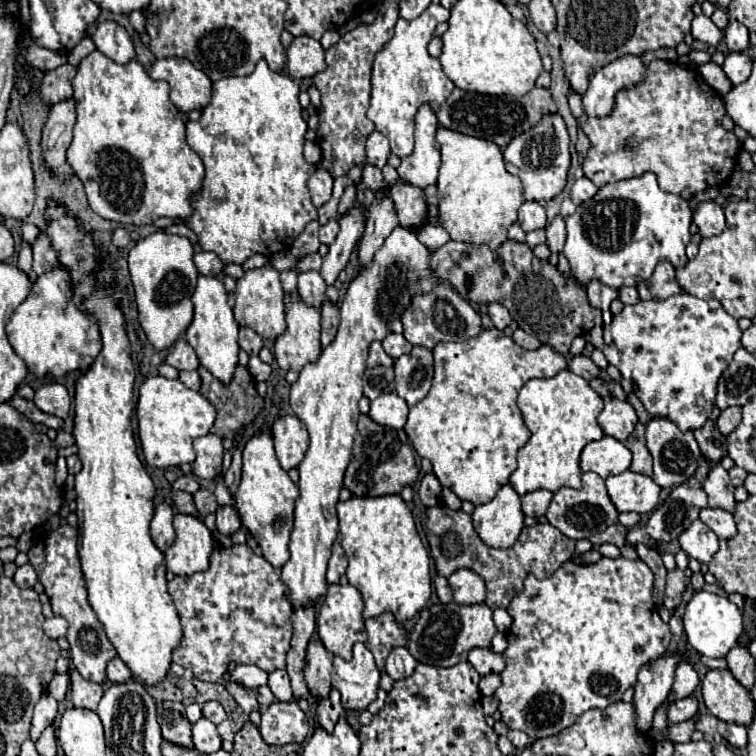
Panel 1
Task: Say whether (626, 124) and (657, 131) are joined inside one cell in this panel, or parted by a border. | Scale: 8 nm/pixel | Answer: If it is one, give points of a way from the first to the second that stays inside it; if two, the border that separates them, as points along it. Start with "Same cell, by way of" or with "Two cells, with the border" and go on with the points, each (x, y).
Same cell, by way of (634, 126)

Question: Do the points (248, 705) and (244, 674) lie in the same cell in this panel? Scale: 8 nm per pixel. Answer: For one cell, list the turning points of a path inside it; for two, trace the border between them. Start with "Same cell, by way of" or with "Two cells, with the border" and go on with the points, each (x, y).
Two cells, with the border (227, 678), (235, 682), (235, 684), (240, 684), (244, 687), (247, 687), (248, 689), (255, 690)

